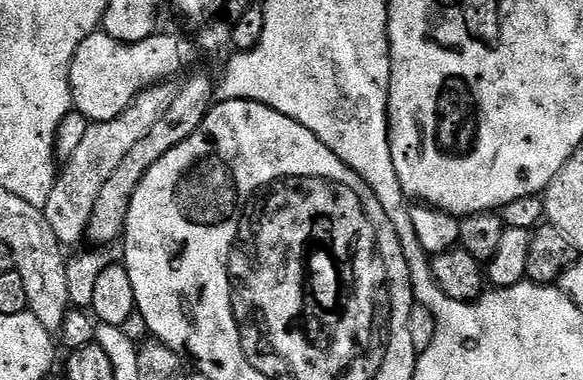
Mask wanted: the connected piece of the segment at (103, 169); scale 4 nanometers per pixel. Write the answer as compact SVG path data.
M167 82L147 87L135 101L118 117L110 121L92 123L86 129L86 137L79 142L78 149L63 164L57 174L56 184L50 193L50 201L43 208L46 220L54 229L54 236L60 244L70 249L75 243L84 243L88 233L88 222L94 213L94 205L98 205L99 194L106 181L110 181L114 171L118 169L126 153L154 129L154 124L168 112L174 91Z

